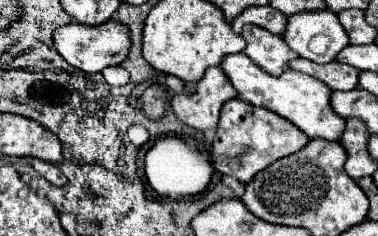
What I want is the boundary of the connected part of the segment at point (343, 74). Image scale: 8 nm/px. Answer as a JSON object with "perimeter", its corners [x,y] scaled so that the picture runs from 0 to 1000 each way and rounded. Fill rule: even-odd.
{"perimeter":[[[775,250],[765,258],[765,292],[780,292],[791,309],[807,309],[807,318],[823,318],[844,343],[854,343],[860,360],[870,360],[881,386],[929,386],[944,369],[944,326],[950,326],[950,292],[939,284],[923,284],[923,275],[907,275],[907,267],[892,267],[892,258],[876,258],[865,275],[839,275],[828,258],[812,258],[812,250]]]}

